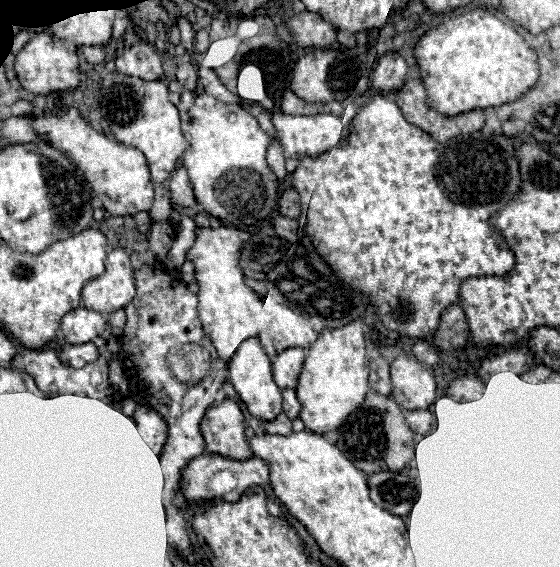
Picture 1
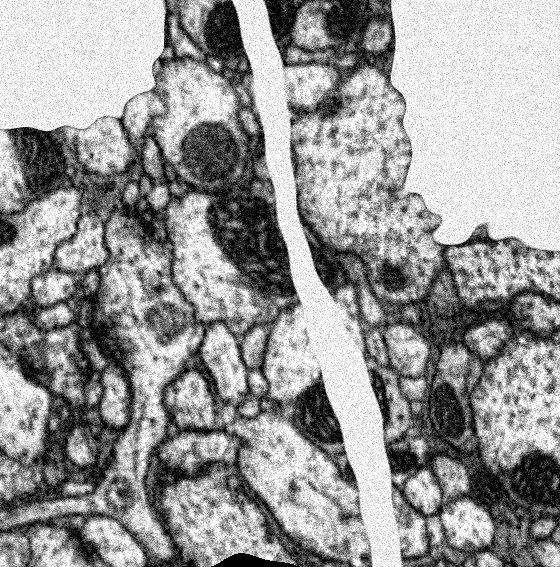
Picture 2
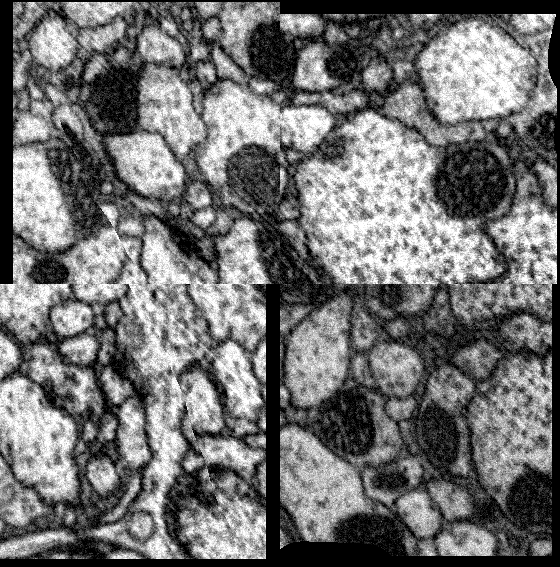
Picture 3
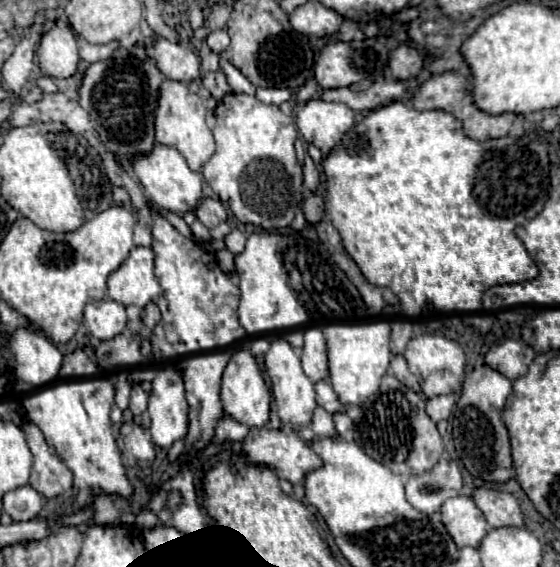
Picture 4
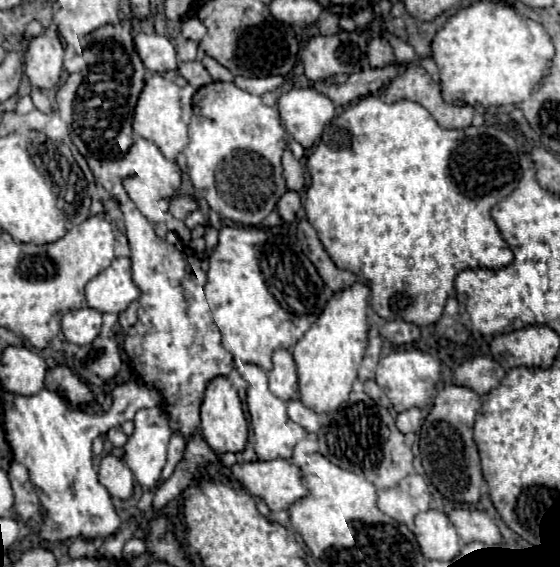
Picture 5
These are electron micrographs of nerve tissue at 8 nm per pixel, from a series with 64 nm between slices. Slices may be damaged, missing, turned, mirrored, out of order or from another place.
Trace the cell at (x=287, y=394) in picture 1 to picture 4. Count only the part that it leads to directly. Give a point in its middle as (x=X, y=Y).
(x=326, y=396)

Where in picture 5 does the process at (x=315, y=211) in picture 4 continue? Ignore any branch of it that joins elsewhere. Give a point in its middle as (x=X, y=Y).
(x=288, y=205)

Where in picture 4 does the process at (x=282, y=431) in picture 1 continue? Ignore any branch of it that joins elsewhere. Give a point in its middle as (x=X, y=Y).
(x=324, y=425)

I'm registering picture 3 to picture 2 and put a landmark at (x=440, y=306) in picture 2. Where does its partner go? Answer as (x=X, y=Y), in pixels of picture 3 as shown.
(x=433, y=325)

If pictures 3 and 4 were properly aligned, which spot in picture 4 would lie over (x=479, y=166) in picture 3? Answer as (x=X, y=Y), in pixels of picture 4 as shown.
(x=514, y=167)

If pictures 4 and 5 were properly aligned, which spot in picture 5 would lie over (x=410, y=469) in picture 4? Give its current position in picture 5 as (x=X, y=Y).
(x=378, y=477)

